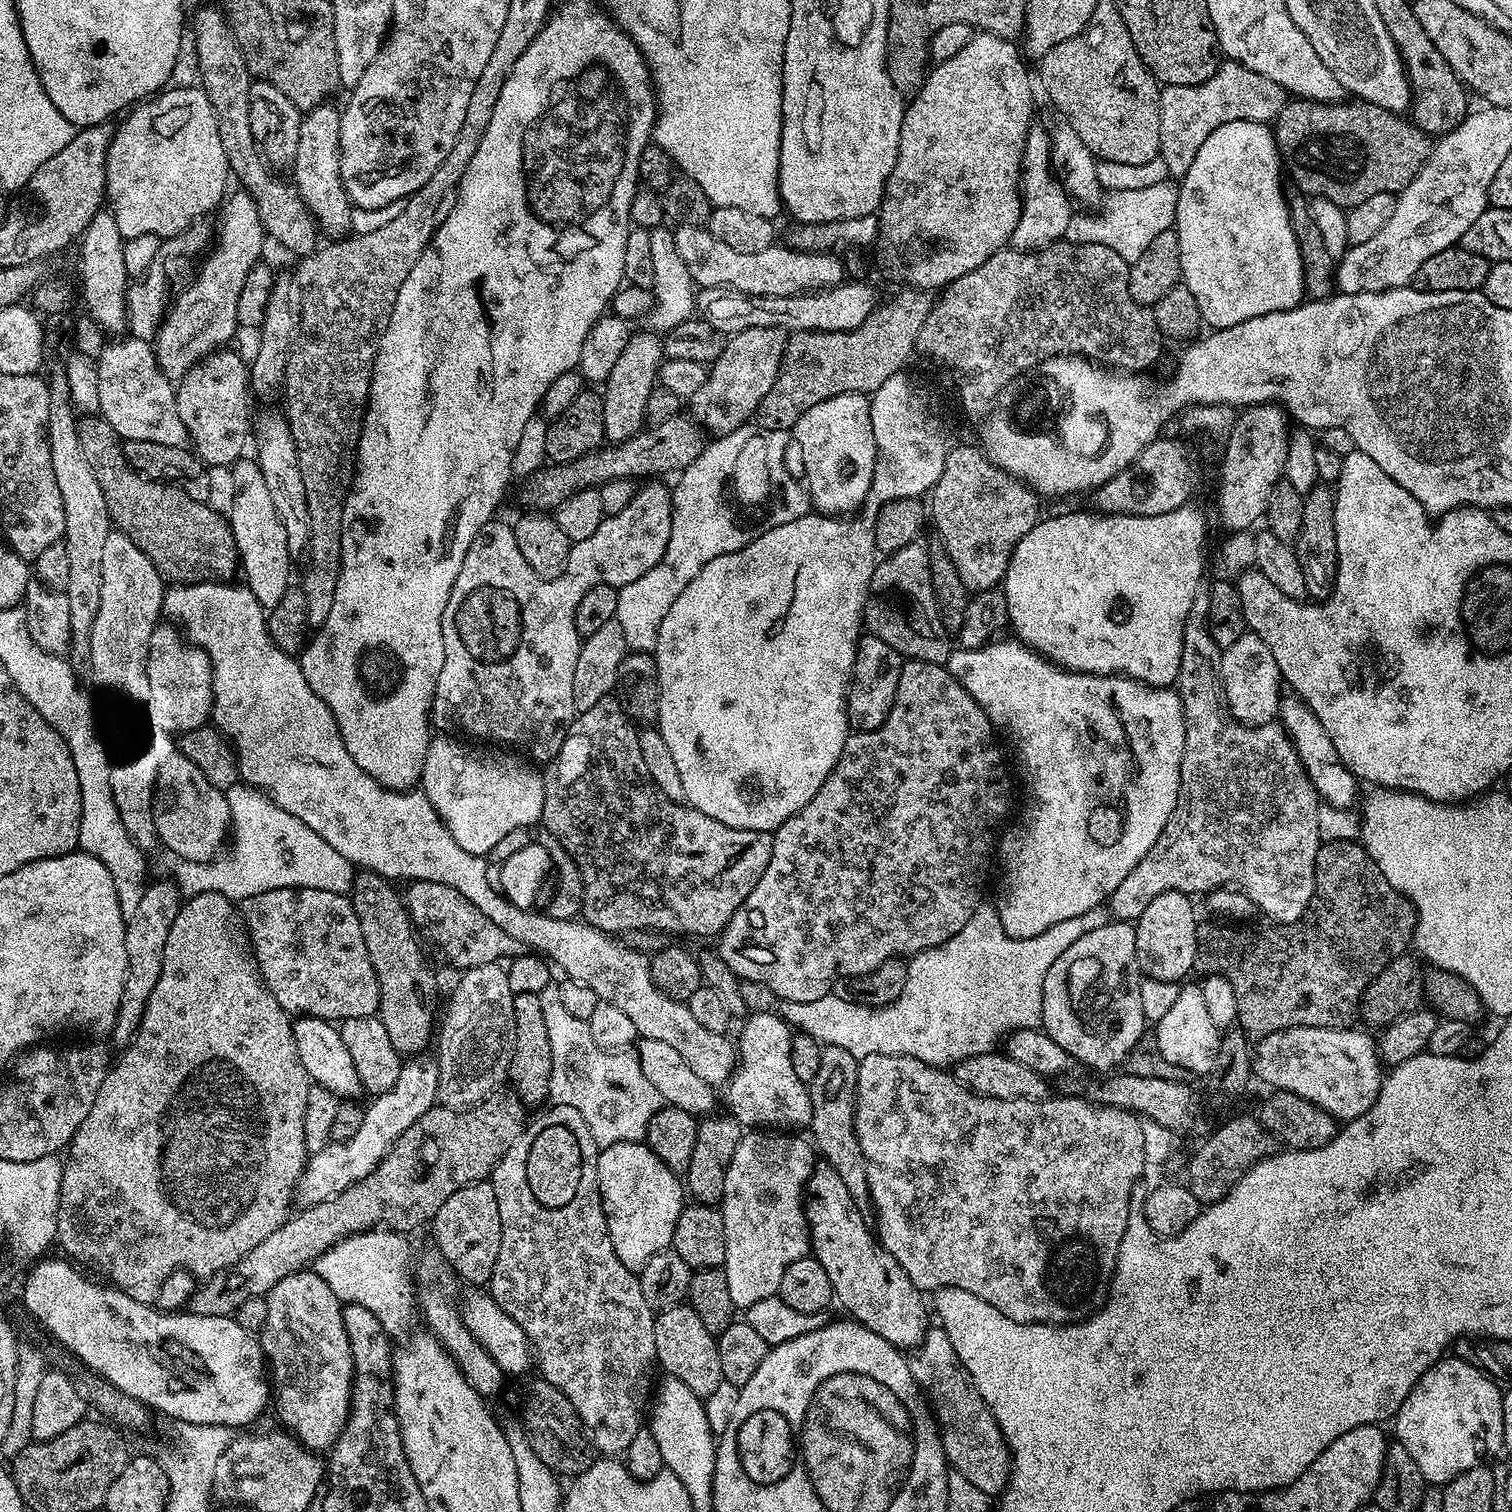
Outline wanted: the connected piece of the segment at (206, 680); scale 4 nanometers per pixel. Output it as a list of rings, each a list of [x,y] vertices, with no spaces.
[[[164,622],[150,634],[146,678],[150,682],[146,709],[149,729],[183,734],[209,723],[212,714],[212,663],[202,649],[182,639],[179,627]]]

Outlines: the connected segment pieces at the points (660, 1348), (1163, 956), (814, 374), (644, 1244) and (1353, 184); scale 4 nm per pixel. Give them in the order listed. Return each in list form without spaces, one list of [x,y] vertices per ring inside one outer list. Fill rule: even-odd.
[[[675,1304],[673,1308],[665,1308],[656,1317],[654,1326],[654,1350],[657,1365],[667,1375],[678,1378],[683,1385],[688,1386],[698,1397],[706,1398],[718,1390],[724,1380],[722,1362],[718,1362],[717,1337],[706,1330],[702,1318],[692,1309],[691,1304]]]
[[[1187,892],[1158,894],[1158,898],[1154,898],[1154,902],[1150,902],[1150,906],[1146,906],[1146,910],[1142,910],[1142,914],[1134,921],[1136,929],[1136,962],[1140,966],[1141,973],[1147,979],[1180,982],[1185,979],[1183,976],[1188,971],[1191,973],[1195,969],[1198,919],[1196,920],[1196,908],[1192,905],[1192,900],[1193,897]]]
[[[904,286],[897,292],[900,293],[885,304],[884,301],[877,303],[862,326],[849,332],[791,333],[782,354],[778,378],[774,378],[770,394],[762,398],[755,423],[766,430],[788,432],[795,429],[798,418],[802,418],[810,406],[818,406],[818,402],[826,402],[826,398],[838,394],[874,393],[886,378],[897,375],[908,355],[913,355],[918,330],[922,330],[922,322],[926,322],[934,303],[927,291],[918,288]]]
[[[623,1140],[601,1147],[596,1181],[600,1183],[610,1242],[622,1266],[642,1269],[654,1254],[672,1247],[674,1226],[678,1226],[680,1211],[686,1207],[686,1188],[681,1177],[669,1170],[647,1143]]]
[[[1292,98],[1285,103],[1274,121],[1276,149],[1285,161],[1292,160],[1292,165],[1286,168],[1287,175],[1288,172],[1292,175],[1291,183],[1299,187],[1307,197],[1328,198],[1334,202],[1334,206],[1345,210],[1358,206],[1358,202],[1366,202],[1366,198],[1374,194],[1399,194],[1422,170],[1434,145],[1427,133],[1403,115],[1388,112],[1373,104],[1348,103],[1320,104],[1317,100]]]

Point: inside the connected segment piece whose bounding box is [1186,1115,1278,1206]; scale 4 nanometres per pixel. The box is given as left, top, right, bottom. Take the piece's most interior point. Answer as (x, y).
(1225, 1156)

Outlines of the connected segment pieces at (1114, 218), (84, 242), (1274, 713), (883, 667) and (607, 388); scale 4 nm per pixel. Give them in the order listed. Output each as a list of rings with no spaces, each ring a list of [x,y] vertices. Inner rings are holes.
[[[1172,182],[1146,187],[1138,190],[1108,192],[1099,205],[1097,216],[1073,215],[1068,227],[1067,239],[1073,244],[1101,244],[1110,246],[1129,262],[1139,258],[1146,246],[1158,238],[1158,234],[1169,231],[1176,223],[1179,187]]]
[[[101,210],[90,218],[84,235],[78,240],[80,246],[80,276],[84,279],[84,304],[87,315],[98,322],[98,326],[108,334],[120,334],[125,331],[126,294],[130,277],[126,274],[126,262],[122,258],[124,236],[118,230],[118,222],[114,222],[114,214],[110,210]]]
[[[1245,630],[1234,646],[1220,654],[1220,687],[1222,699],[1233,720],[1255,726],[1273,723],[1279,717],[1282,681],[1278,662],[1274,662],[1272,646],[1251,630]]]
[[[861,635],[860,641],[856,644],[852,677],[848,683],[848,727],[852,732],[873,732],[878,730],[878,726],[882,726],[882,722],[886,722],[886,718],[896,701],[898,678],[902,674],[904,662],[905,657],[901,656],[898,650],[894,650],[894,646],[890,646],[890,642],[886,642],[883,635]]]
[[[633,331],[620,352],[614,370],[610,370],[607,380],[602,385],[604,397],[604,438],[608,442],[619,442],[630,438],[635,432],[645,427],[644,411],[646,398],[650,398],[652,389],[657,387],[660,365],[665,359],[661,337],[655,331]]]

